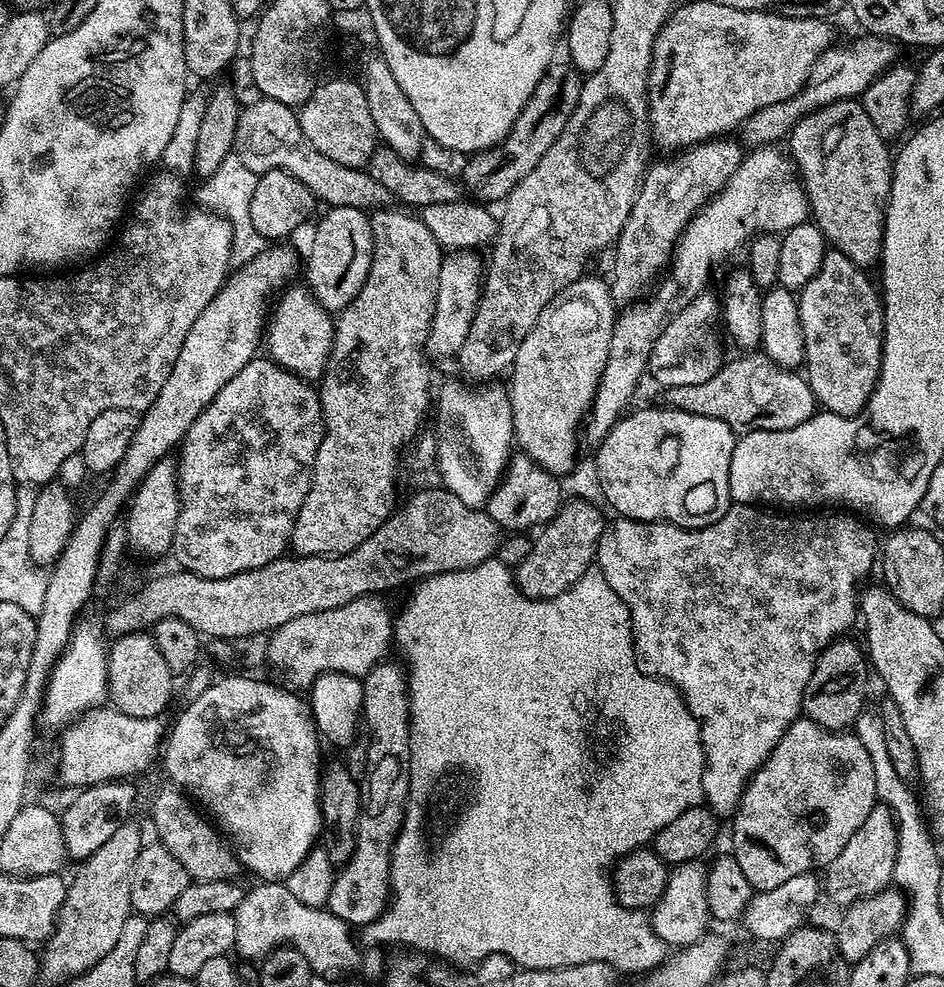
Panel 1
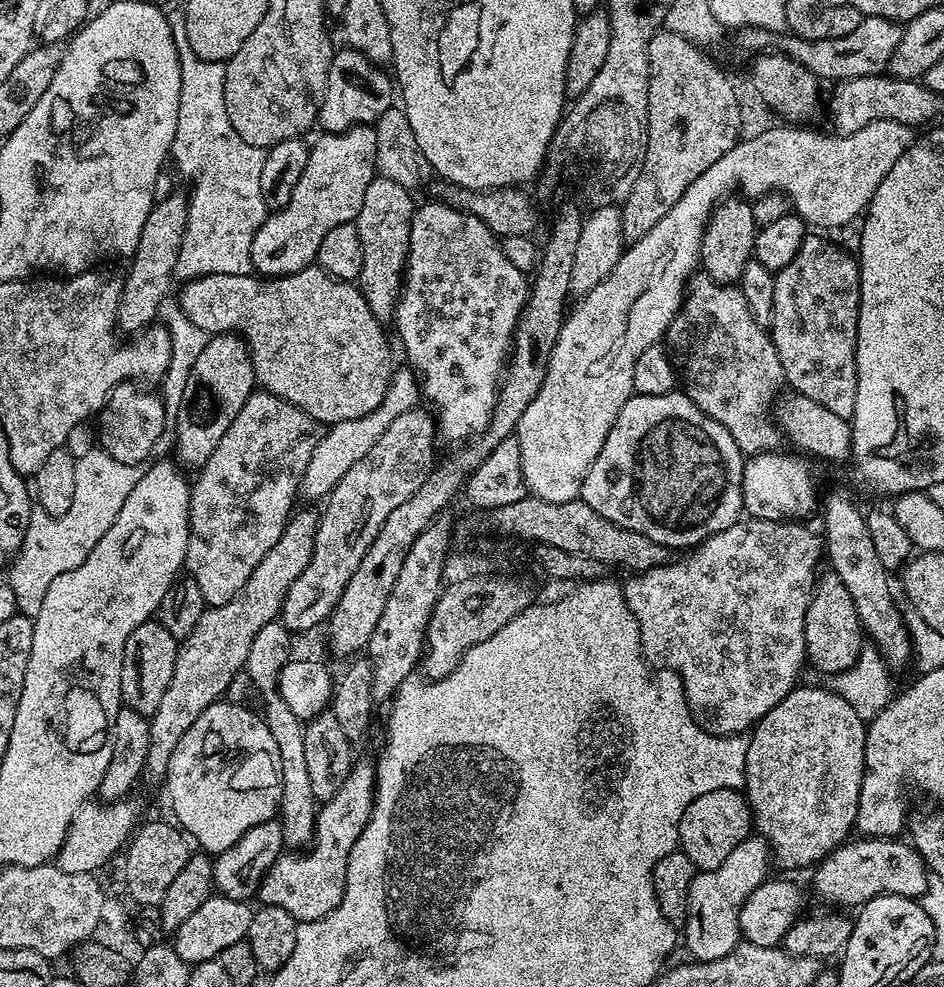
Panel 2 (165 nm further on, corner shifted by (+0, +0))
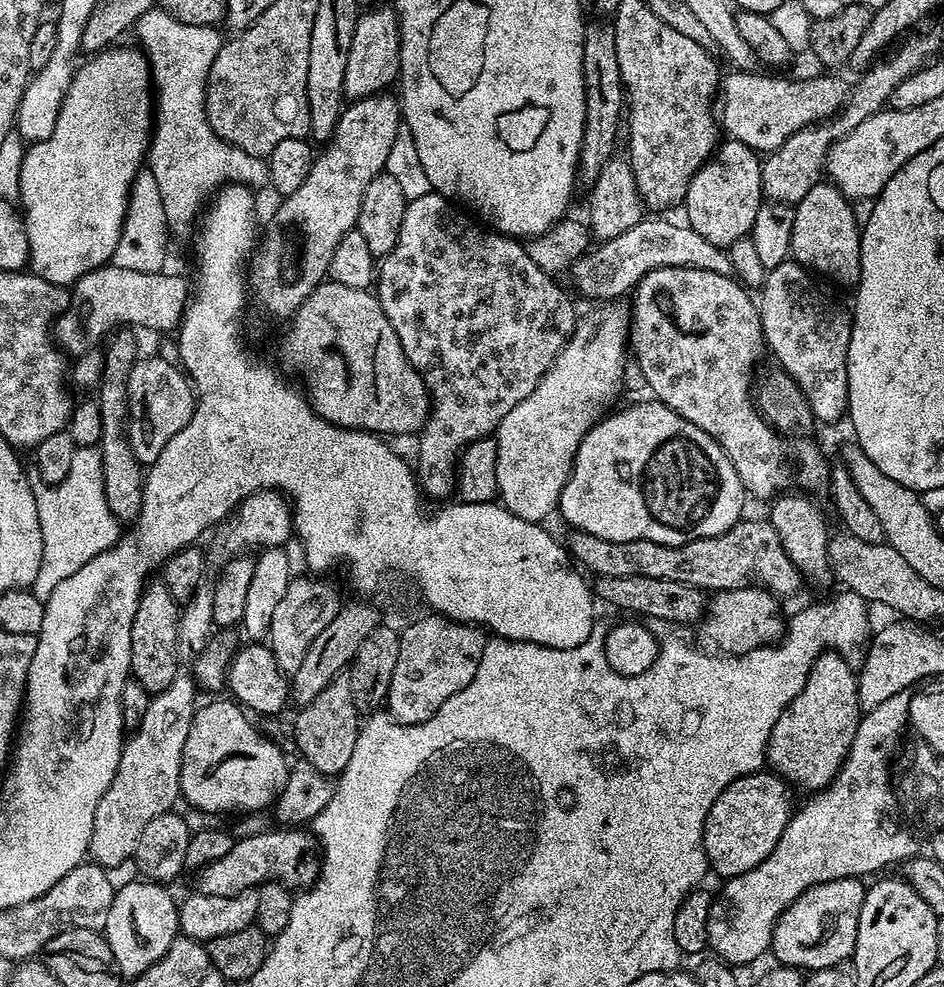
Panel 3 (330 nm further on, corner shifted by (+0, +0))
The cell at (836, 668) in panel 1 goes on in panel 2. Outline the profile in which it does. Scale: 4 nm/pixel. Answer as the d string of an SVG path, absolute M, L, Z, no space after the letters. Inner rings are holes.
M831 570L825 572L825 576L823 573L823 575L817 579L816 588L812 591L812 601L806 610L804 642L806 645L807 663L811 665L811 667L813 664L813 666L820 672L835 674L837 672L844 672L850 666L854 666L854 662L858 658L860 649L865 645L866 636L860 627L858 610L854 610L854 598L850 598L850 590L846 590L842 578L838 578L836 572Z

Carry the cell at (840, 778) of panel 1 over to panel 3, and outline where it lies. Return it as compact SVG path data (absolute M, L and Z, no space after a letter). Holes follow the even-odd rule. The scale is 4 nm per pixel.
M826 650L816 660L806 686L784 708L768 739L767 763L789 785L797 784L808 794L828 787L848 757L862 709L856 693L858 676L839 651Z

